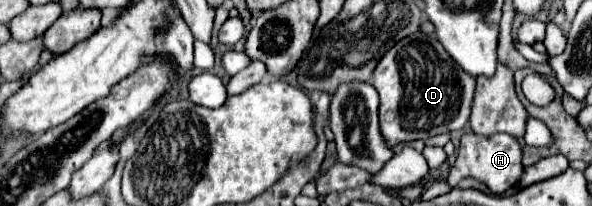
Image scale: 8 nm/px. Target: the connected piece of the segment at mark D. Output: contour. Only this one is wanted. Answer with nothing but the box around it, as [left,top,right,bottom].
[373,33,475,149]

